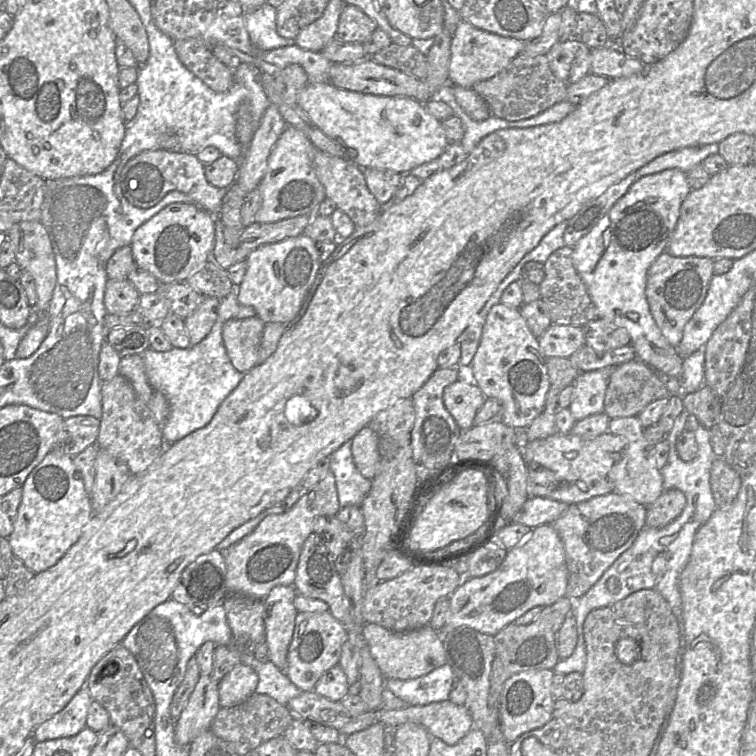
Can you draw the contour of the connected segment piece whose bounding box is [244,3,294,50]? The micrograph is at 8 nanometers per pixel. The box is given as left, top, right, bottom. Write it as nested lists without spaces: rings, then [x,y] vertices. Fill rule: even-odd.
[[[268,3],[244,14],[245,27],[251,42],[257,48],[271,50],[294,43],[294,40],[278,34],[276,19],[277,9]]]

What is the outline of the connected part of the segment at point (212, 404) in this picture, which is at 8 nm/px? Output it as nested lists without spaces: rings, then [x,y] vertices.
[[[236,288],[220,300],[217,320],[210,333],[200,343],[185,349],[172,346],[167,352],[157,352],[148,348],[141,354],[149,384],[155,391],[161,392],[169,403],[169,415],[162,425],[162,436],[166,444],[173,444],[205,427],[220,404],[238,386],[244,374],[231,364],[223,343],[222,328],[230,319],[254,316],[254,308],[238,302]]]

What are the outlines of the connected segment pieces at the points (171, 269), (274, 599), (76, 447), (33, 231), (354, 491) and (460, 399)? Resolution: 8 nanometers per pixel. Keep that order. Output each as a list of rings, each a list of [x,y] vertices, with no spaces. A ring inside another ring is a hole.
[[[172,203],[135,231],[131,249],[134,262],[151,273],[160,284],[183,283],[212,259],[215,221],[195,203]]]
[[[277,585],[264,598],[265,642],[269,660],[281,670],[287,667],[287,654],[298,613],[294,606],[297,590],[293,585]]]
[[[74,416],[63,421],[52,451],[74,457],[97,442],[100,420],[92,416]]]
[[[23,221],[13,225],[6,234],[7,241],[12,244],[15,253],[15,262],[21,270],[28,271],[34,279],[37,294],[37,303],[34,310],[39,313],[47,313],[56,285],[56,264],[46,229],[39,221]]]
[[[352,439],[343,443],[330,457],[330,471],[334,474],[340,508],[360,506],[371,489],[371,479],[365,478],[355,466]]]
[[[469,367],[462,368],[462,377],[444,389],[443,402],[461,430],[474,425],[474,417],[484,403],[481,389],[469,378]]]

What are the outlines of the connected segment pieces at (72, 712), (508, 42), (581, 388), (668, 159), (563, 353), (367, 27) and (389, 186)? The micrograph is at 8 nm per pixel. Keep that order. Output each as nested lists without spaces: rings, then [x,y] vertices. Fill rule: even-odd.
[[[87,687],[81,688],[67,706],[33,731],[37,743],[72,737],[86,727],[89,707],[93,701]]]
[[[461,20],[452,35],[448,78],[452,85],[472,88],[477,82],[488,80],[522,54],[524,43],[515,38],[487,32]]]
[[[616,366],[582,371],[573,383],[569,410],[576,421],[604,412],[604,398],[612,369]]]
[[[718,143],[680,148],[654,158],[634,173],[637,179],[644,175],[658,173],[671,168],[677,168],[687,173],[693,167],[702,164],[706,157],[717,154],[718,151]]]
[[[551,324],[538,342],[542,353],[547,357],[569,358],[585,344],[582,326]]]
[[[346,4],[339,18],[336,37],[344,42],[364,43],[377,28],[376,21],[360,8]]]
[[[362,168],[362,170],[367,187],[379,204],[386,206],[391,203],[405,174],[375,168]]]

